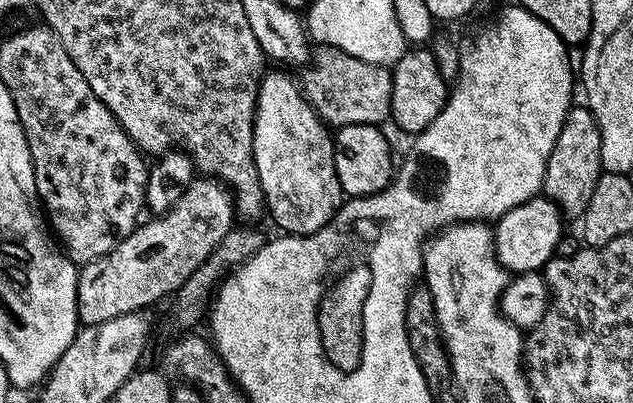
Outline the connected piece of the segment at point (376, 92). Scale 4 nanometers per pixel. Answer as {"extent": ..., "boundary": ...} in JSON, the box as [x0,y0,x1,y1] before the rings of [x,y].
{"extent":[303,46,392,129],"boundary":[[[320,46],[315,49],[314,63],[305,67],[303,72],[304,97],[320,115],[321,120],[333,129],[351,124],[380,126],[385,123],[383,120],[387,121],[392,115],[391,67],[362,62],[362,58],[354,58],[337,48]]]}

